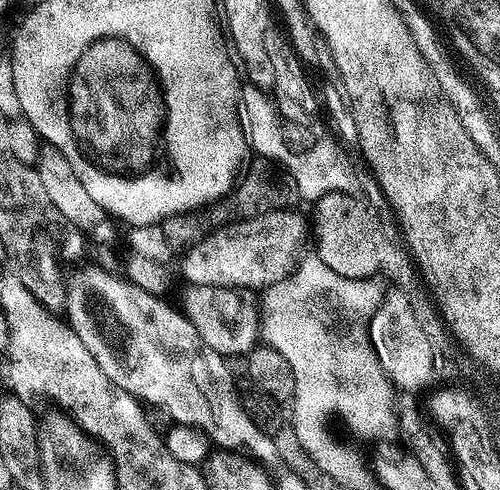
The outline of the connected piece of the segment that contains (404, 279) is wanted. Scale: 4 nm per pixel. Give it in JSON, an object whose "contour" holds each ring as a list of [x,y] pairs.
{"contour":[[[333,191],[314,202],[315,213],[311,215],[311,229],[313,239],[317,241],[316,254],[323,260],[329,269],[335,273],[350,279],[374,278],[387,269],[399,280],[395,283],[396,288],[405,292],[411,298],[418,298],[421,289],[423,290],[422,276],[417,272],[414,260],[406,247],[402,236],[402,230],[396,221],[393,208],[386,197],[380,193],[374,193],[367,197],[355,197],[350,192]]]}

